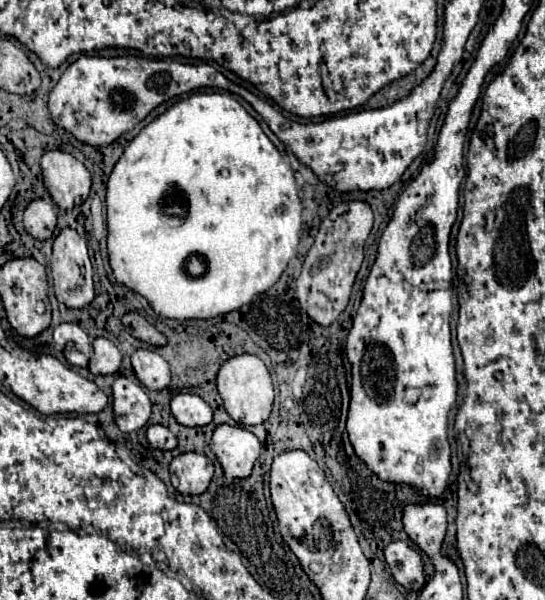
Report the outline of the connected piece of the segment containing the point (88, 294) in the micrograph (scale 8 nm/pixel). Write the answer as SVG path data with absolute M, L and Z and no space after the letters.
M63 228L53 242L51 276L53 276L55 296L67 308L85 308L87 304L91 304L95 294L93 294L93 268L91 268L87 241L71 228Z

